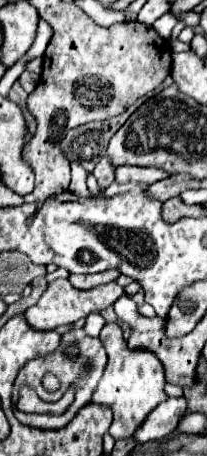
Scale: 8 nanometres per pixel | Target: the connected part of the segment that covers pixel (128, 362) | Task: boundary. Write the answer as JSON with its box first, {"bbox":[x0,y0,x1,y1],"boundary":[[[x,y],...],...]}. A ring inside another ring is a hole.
{"bbox":[91,321,167,439],"boundary":[[[117,321],[105,323],[99,339],[107,351],[107,367],[103,371],[103,377],[97,385],[91,401],[113,409],[113,423],[109,429],[113,439],[129,439],[139,429],[139,425],[145,421],[145,417],[161,401],[167,399],[167,395],[163,393],[163,387],[165,387],[163,365],[149,351],[129,351],[127,341],[123,339],[123,331]]]}

